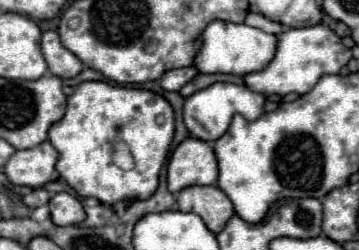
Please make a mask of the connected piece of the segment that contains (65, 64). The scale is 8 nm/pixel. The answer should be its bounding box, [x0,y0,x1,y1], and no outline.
[41,31,83,79]

